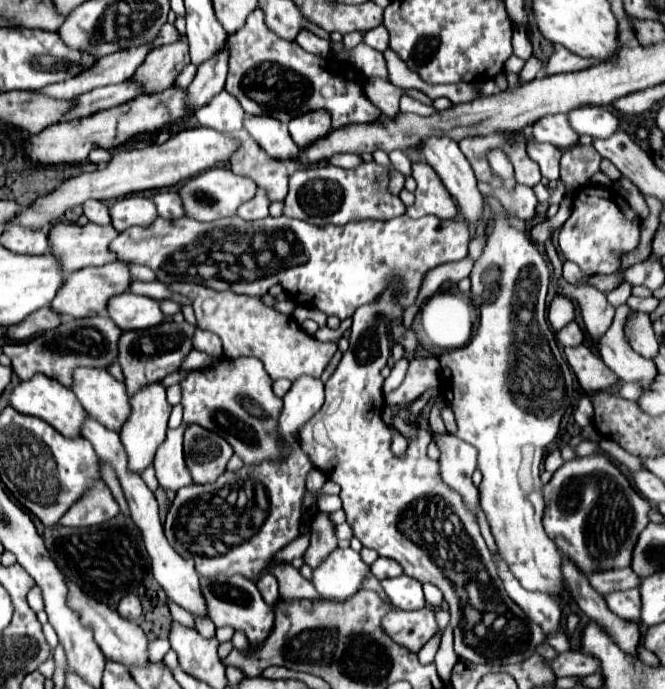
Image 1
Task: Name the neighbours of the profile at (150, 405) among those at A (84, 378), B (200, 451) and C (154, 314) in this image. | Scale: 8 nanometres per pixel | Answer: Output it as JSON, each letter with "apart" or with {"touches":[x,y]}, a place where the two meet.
{"A":{"touches":[128,415]},"B":"apart","C":"apart"}

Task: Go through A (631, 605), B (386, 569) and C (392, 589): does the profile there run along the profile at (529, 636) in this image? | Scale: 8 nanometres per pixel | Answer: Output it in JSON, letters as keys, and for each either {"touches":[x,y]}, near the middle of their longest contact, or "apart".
{"A":"apart","B":{"touches":[395,561]},"C":{"touches":[413,577]}}

